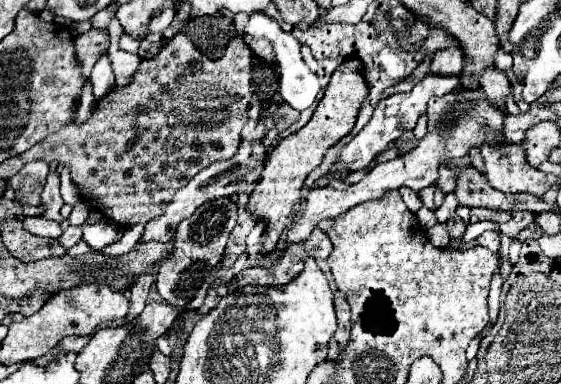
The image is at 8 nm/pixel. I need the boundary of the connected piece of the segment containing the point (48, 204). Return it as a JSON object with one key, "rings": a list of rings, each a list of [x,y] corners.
{"rings":[[[51,171],[49,177],[47,177],[47,183],[45,183],[45,189],[43,189],[43,197],[41,197],[41,207],[45,207],[45,215],[43,219],[53,219],[53,221],[63,221],[59,209],[63,205],[63,199],[59,195],[59,173],[57,171]]]}

